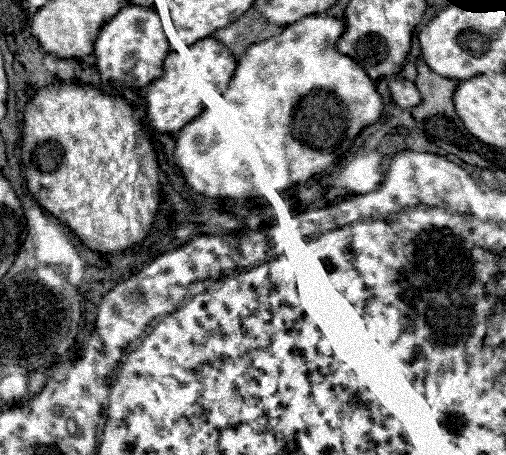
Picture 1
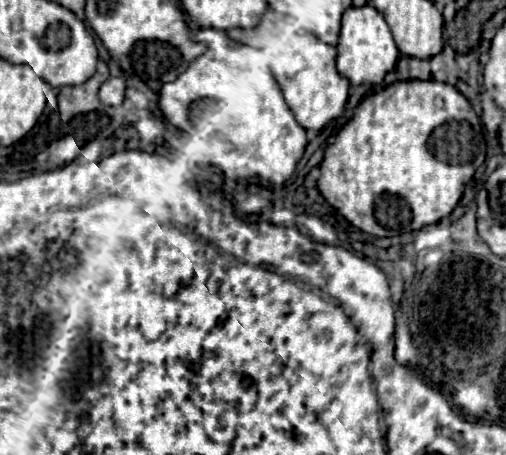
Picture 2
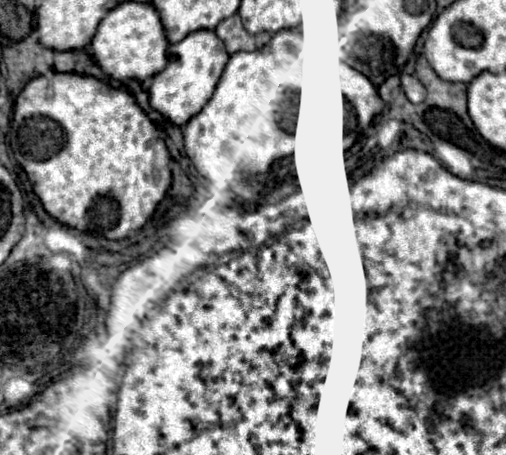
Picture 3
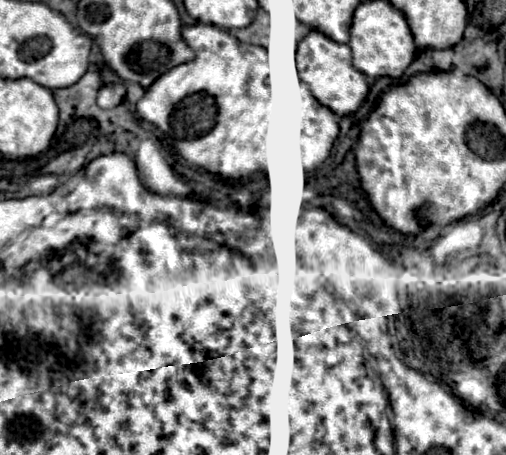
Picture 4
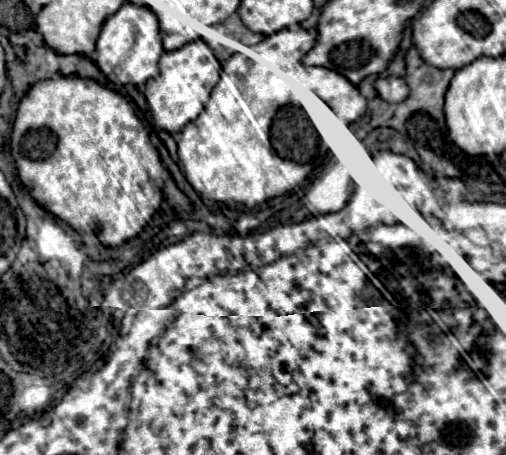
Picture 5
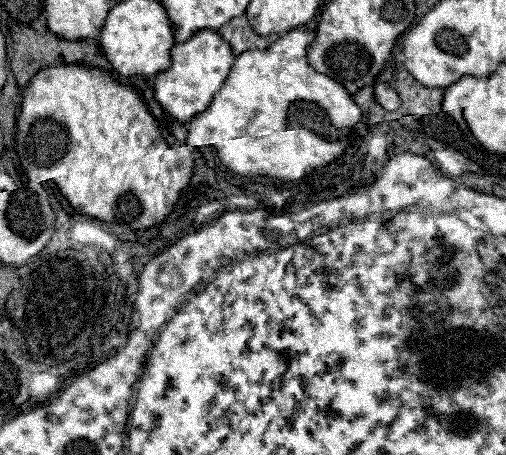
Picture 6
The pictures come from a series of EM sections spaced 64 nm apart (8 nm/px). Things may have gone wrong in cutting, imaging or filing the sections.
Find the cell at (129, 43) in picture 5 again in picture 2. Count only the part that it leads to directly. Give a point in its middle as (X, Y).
(366, 51)

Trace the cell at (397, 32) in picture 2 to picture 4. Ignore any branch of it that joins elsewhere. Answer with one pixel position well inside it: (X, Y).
(435, 18)

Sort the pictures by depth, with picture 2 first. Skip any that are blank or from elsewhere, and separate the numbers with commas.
2, 3, 6, 4, 5, 1

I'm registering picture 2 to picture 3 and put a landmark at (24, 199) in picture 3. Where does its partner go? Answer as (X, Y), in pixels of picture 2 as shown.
(475, 199)

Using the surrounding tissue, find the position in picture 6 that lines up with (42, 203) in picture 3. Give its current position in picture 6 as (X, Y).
(69, 201)

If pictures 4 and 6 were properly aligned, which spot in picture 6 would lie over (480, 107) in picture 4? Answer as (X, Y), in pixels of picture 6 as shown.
(44, 105)

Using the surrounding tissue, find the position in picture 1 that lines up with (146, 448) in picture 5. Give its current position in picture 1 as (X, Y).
(124, 449)

